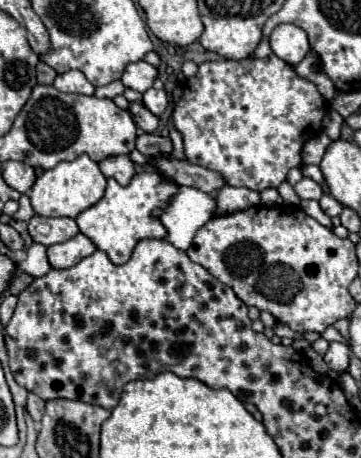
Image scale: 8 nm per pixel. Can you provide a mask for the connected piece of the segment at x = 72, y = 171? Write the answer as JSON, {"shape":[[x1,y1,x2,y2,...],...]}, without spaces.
{"shape":[[82,154,76,160,60,162,54,168,46,170,42,176,38,176,30,190,30,200,32,200,32,208,38,216,76,218,80,212,94,206,104,196,104,190,106,190,106,178,100,172,98,162,94,162,90,156]]}

